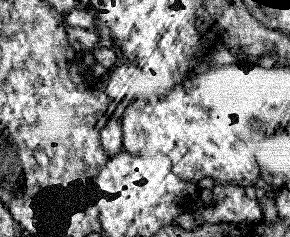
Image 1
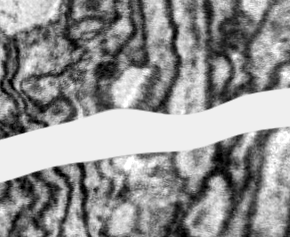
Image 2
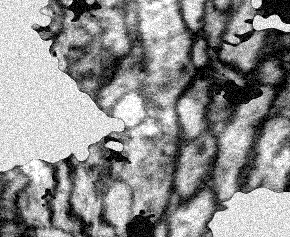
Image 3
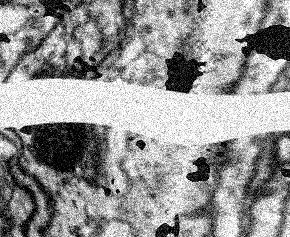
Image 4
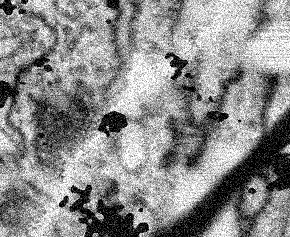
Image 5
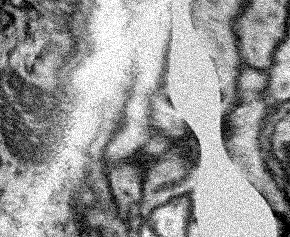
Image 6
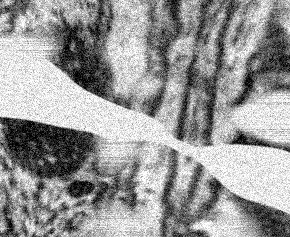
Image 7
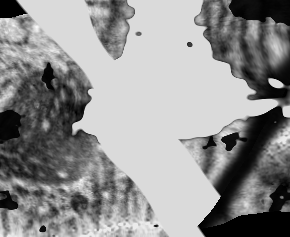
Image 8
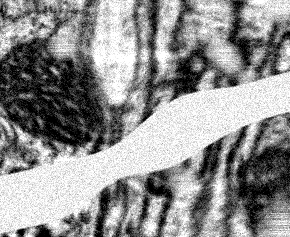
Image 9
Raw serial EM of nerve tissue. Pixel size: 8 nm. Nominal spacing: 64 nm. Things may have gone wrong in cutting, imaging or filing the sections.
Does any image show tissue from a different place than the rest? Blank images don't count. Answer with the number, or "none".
1

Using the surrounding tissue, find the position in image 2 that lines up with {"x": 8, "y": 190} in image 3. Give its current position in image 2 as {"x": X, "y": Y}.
{"x": 8, "y": 210}

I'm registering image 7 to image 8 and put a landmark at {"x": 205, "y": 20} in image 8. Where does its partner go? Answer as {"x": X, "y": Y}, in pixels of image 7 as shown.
{"x": 185, "y": 11}

